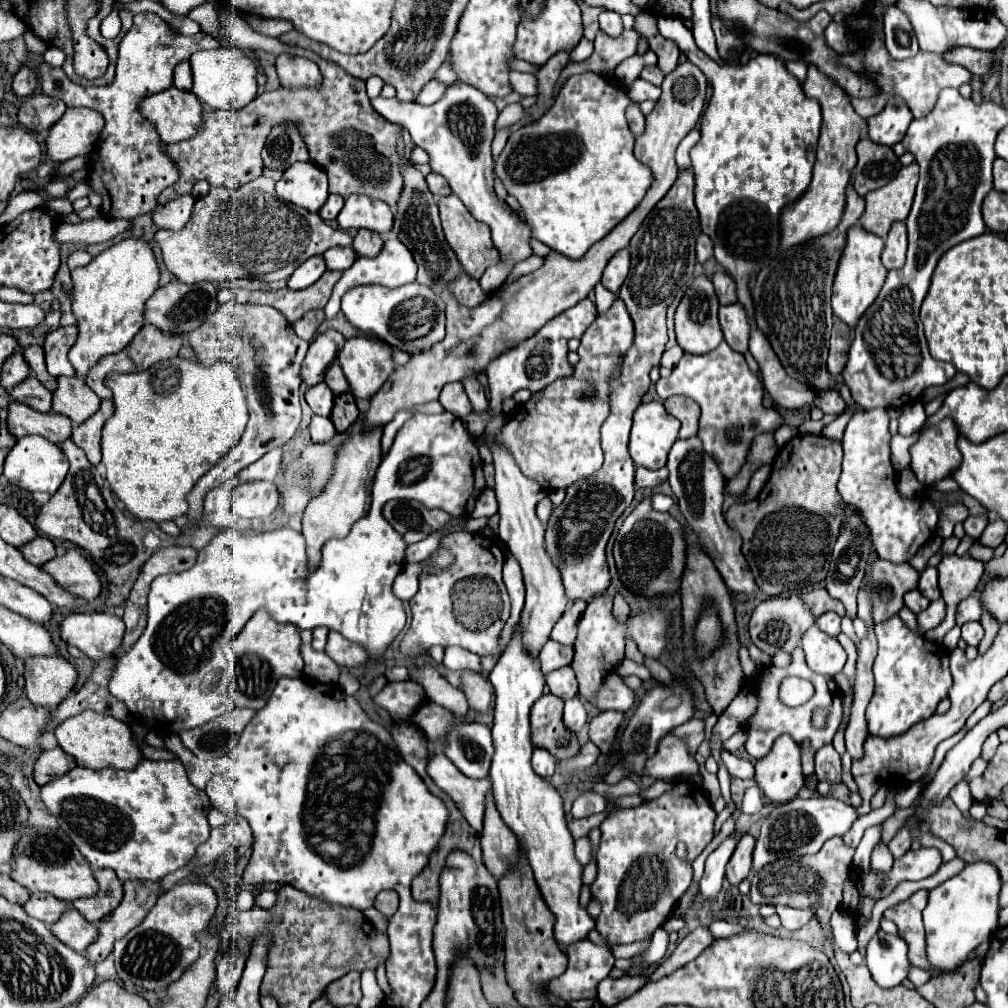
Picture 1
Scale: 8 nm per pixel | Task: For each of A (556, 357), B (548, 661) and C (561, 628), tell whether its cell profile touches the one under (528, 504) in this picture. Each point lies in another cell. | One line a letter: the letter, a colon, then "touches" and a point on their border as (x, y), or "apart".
A: touches (488, 420)
B: touches (541, 647)
C: touches (558, 619)

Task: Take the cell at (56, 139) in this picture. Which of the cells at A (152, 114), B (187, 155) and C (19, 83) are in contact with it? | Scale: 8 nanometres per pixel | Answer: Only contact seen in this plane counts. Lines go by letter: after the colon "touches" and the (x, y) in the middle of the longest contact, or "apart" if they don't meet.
A: apart
B: apart
C: apart

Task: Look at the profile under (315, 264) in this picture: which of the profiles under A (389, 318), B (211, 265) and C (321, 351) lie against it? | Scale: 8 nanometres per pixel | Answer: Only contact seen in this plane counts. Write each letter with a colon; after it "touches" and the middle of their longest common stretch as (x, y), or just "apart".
A: apart
B: touches (303, 263)
C: apart

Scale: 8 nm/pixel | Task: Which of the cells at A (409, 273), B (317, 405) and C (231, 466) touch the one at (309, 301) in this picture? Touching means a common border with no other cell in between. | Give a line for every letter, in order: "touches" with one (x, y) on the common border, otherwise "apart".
A: touches (332, 289)
B: apart
C: touches (281, 313)

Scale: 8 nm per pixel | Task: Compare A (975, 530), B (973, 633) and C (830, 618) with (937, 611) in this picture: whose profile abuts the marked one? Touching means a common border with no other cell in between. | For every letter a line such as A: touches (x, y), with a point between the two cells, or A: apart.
A: apart
B: apart
C: apart

